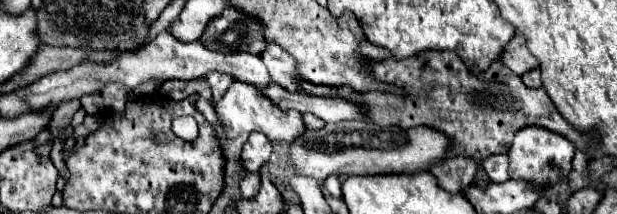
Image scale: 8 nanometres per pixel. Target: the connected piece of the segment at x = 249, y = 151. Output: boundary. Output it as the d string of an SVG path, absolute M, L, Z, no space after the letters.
M253 132L253 134L249 136L249 140L245 142L243 150L241 150L241 162L245 164L247 170L257 172L259 166L269 160L271 150L273 150L273 146L271 146L271 142L265 138L265 134Z

